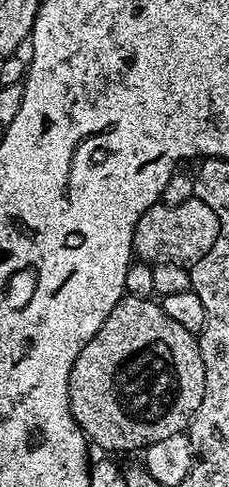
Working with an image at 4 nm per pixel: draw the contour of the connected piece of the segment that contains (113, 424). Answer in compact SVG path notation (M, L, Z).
M126 295L111 307L111 315L103 319L103 327L79 351L79 359L75 359L69 376L69 406L86 438L96 448L98 445L106 449L109 452L106 454L117 455L113 453L143 451L151 443L159 443L159 439L185 433L195 411L199 411L199 403L203 403L204 390L205 364L198 334L175 323L156 300Z

